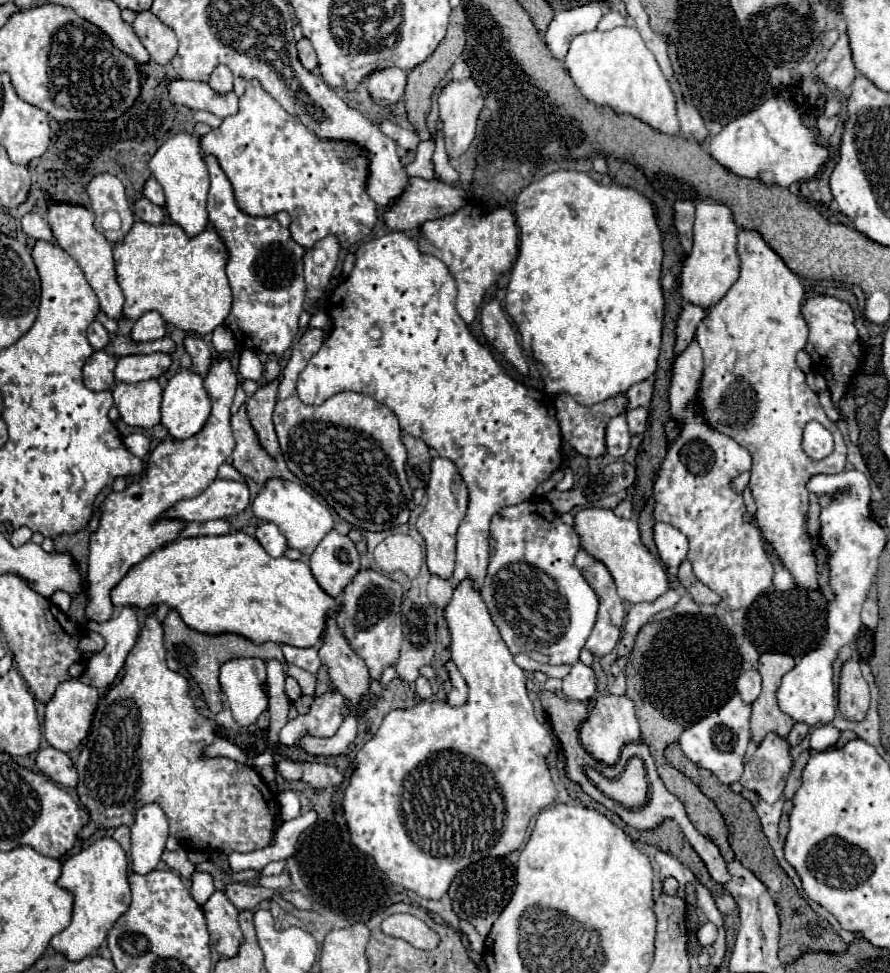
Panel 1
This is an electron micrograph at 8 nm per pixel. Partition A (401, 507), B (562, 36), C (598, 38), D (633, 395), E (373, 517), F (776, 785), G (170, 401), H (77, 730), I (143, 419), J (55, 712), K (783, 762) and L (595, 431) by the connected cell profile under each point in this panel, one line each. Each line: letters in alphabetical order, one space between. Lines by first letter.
A E
B
C
D
F K
G
H J
I
L

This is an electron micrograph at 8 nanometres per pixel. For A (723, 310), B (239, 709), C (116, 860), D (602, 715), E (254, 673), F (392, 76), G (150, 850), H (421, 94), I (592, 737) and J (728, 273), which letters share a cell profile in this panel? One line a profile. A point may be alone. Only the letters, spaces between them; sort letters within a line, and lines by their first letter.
A
B E
C
D I
F
G
H
J

